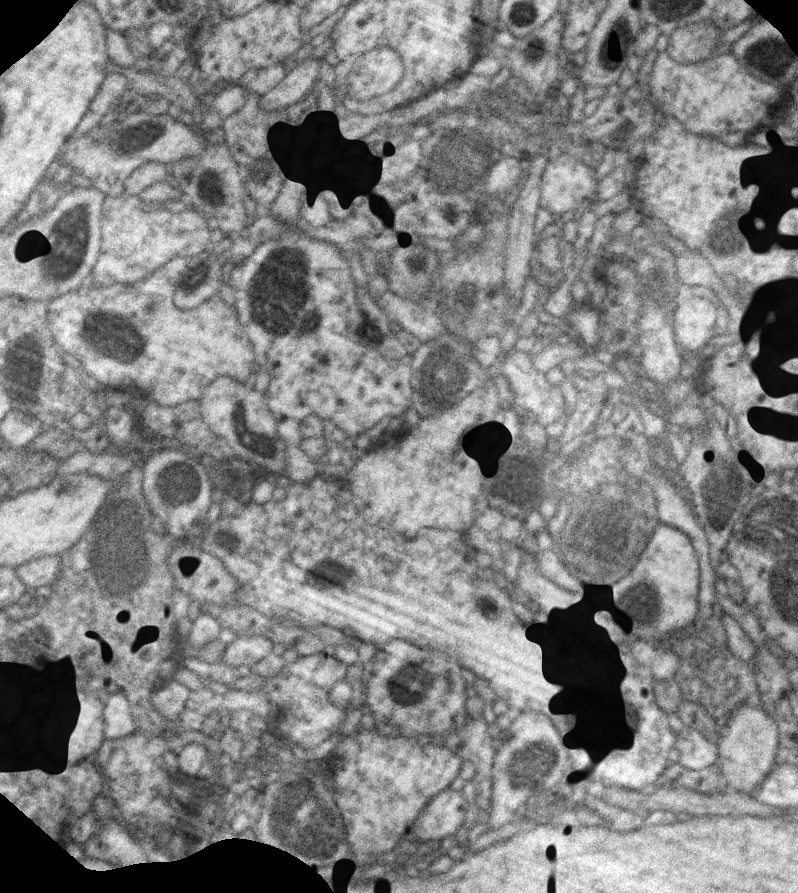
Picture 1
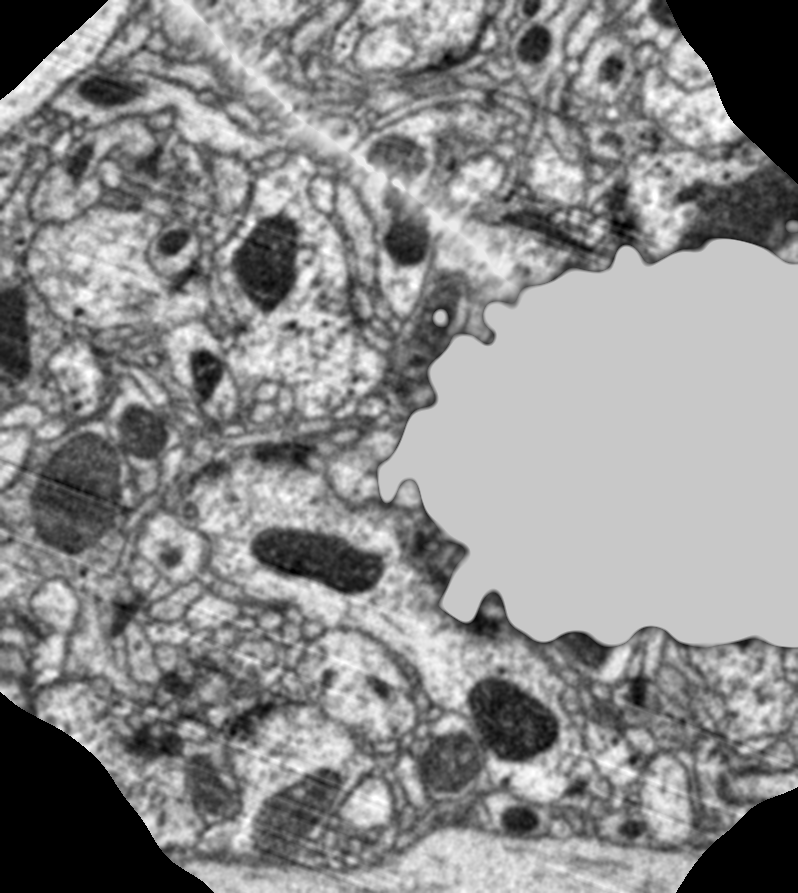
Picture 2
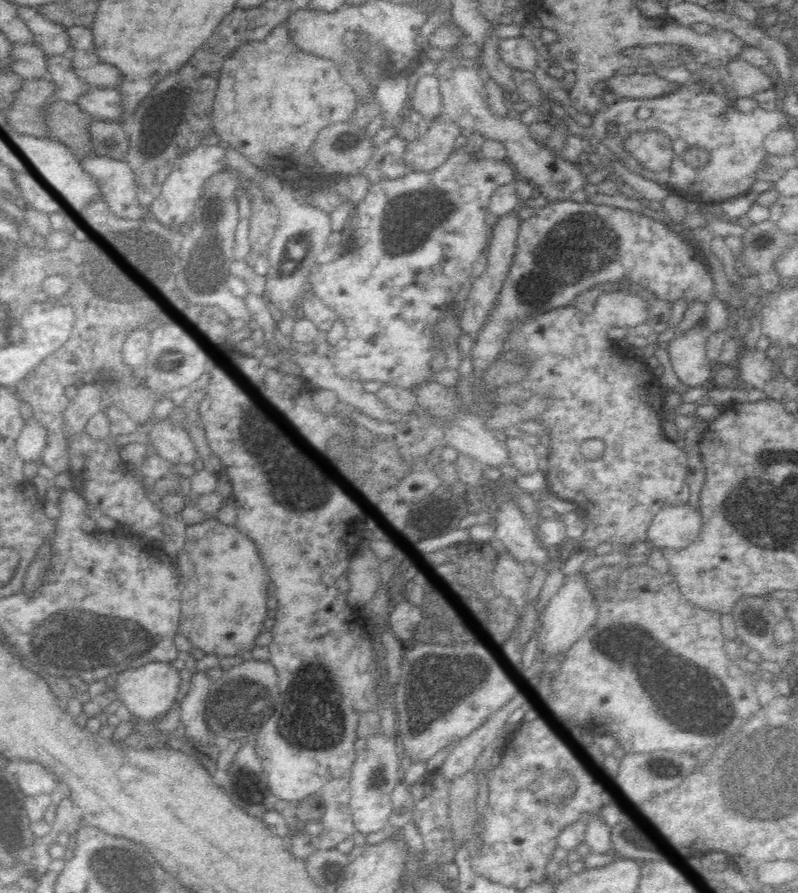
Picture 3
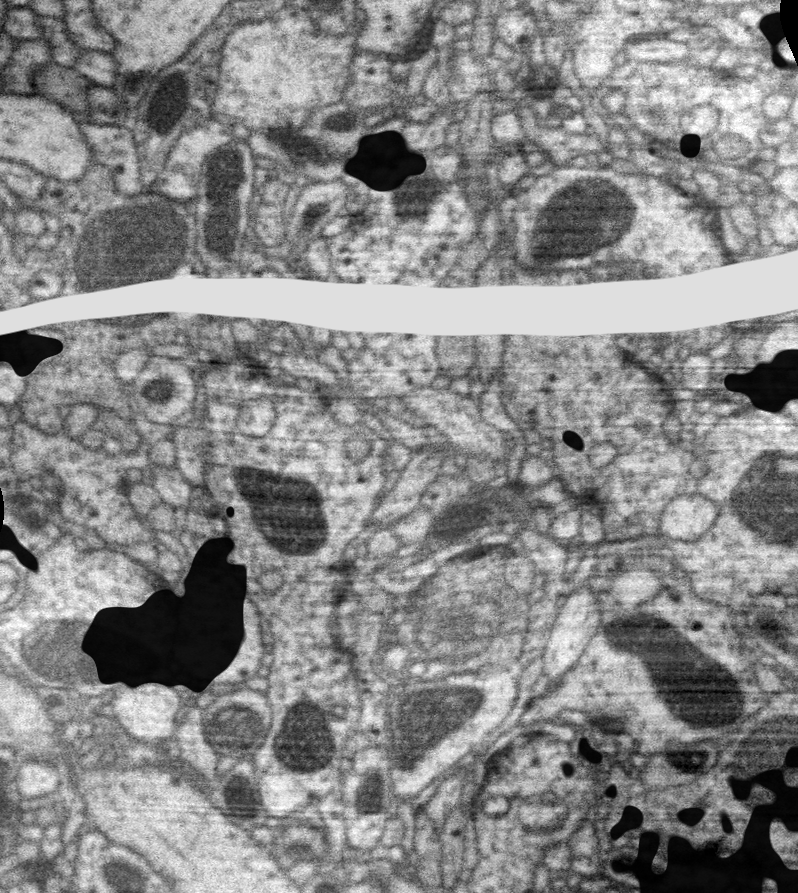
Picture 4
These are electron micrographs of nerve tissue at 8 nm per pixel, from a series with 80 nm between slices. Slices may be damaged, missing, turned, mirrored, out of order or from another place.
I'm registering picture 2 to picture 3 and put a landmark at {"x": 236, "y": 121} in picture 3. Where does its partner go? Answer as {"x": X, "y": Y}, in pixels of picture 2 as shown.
{"x": 70, "y": 303}

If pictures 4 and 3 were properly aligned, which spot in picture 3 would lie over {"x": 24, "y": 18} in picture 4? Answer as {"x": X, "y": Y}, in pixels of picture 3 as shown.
{"x": 17, "y": 51}

